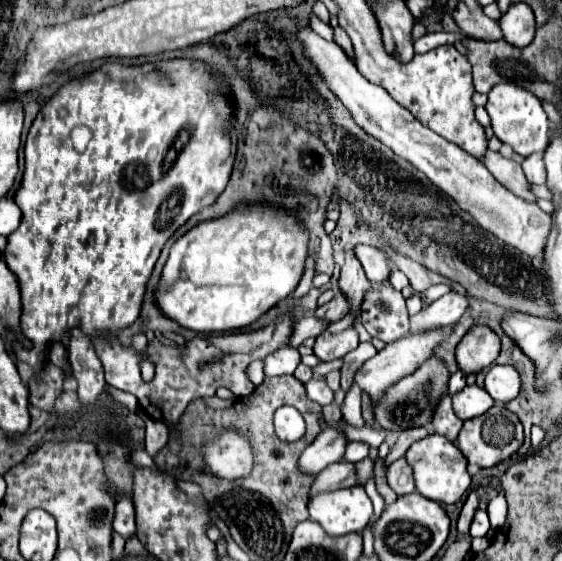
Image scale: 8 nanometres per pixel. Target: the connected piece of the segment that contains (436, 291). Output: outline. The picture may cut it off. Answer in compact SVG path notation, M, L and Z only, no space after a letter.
M438 284L430 287L424 292L421 292L419 295L423 303L425 303L426 305L430 305L432 302L451 291L451 285Z

